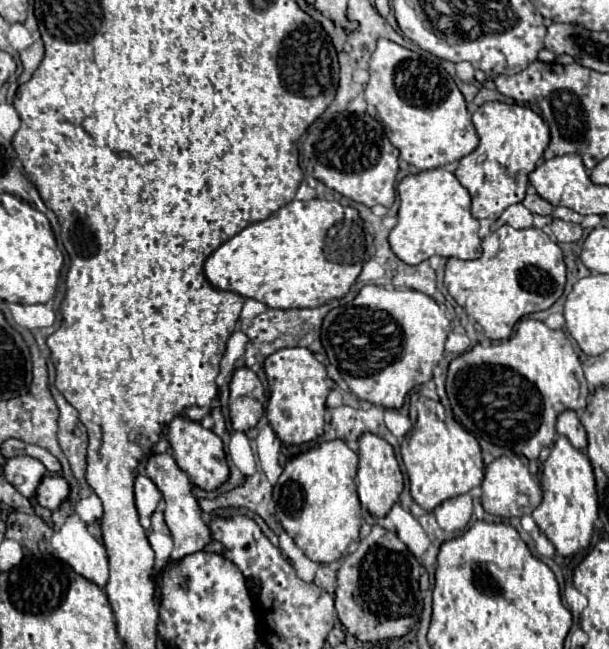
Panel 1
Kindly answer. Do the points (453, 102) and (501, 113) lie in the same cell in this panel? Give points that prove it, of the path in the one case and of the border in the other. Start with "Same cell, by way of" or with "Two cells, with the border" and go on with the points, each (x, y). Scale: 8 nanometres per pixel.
Two cells, with the border (459, 161), (467, 156), (467, 154), (471, 154), (479, 145), (479, 137), (473, 126), (472, 114)

